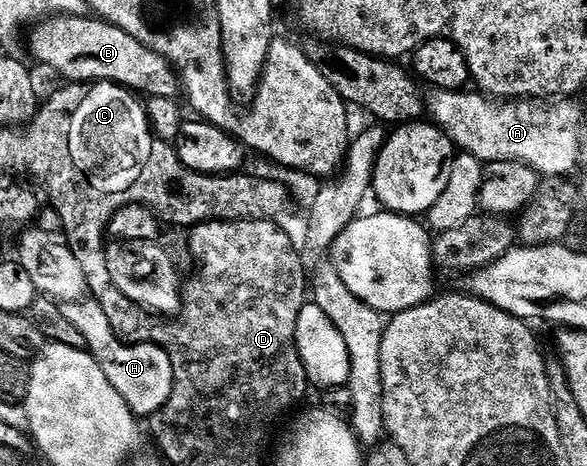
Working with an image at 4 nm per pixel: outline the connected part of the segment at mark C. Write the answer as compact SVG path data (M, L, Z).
M111 81L95 82L89 98L83 102L75 116L70 136L70 155L95 194L120 197L142 179L143 171L152 155L152 141L155 137L145 106L137 99L139 98L123 85Z

